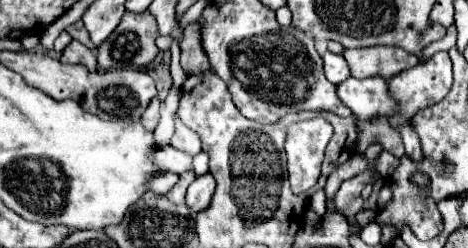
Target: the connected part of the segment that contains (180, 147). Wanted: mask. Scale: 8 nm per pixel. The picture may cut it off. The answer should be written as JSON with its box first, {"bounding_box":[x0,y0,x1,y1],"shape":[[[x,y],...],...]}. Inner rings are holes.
{"bounding_box":[171,115,201,157],"shape":[[[175,115],[175,123],[177,123],[177,131],[171,139],[171,147],[183,153],[189,153],[191,157],[197,155],[201,151],[201,139],[199,135],[195,135],[195,131],[191,131],[189,127],[185,127],[183,123],[179,123],[177,115]]]}

